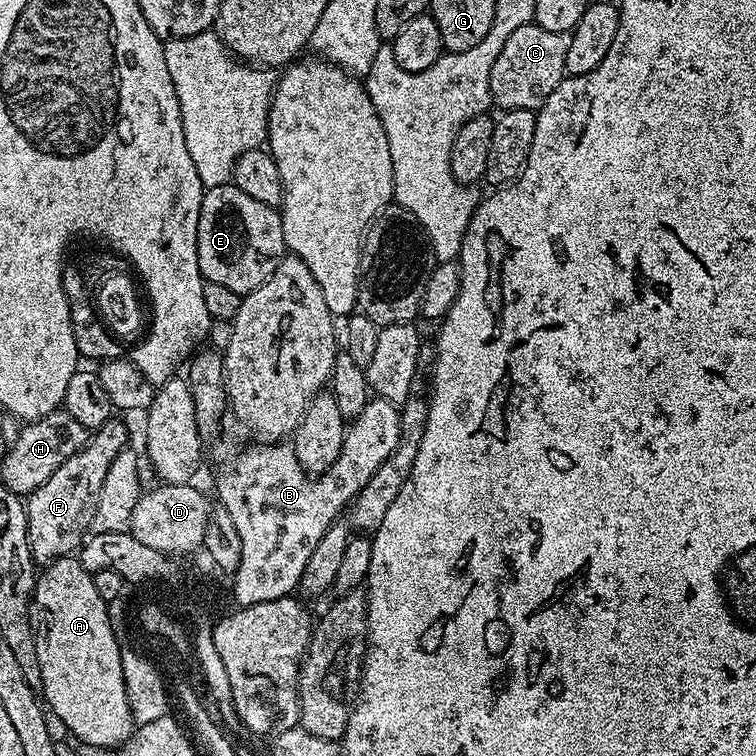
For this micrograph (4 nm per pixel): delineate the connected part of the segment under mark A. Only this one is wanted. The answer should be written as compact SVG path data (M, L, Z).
M75 555L64 556L61 560L47 565L39 573L34 589L34 604L48 615L48 637L36 637L38 666L42 666L43 699L47 707L81 740L92 748L115 750L126 745L134 735L134 719L127 698L126 683L123 681L120 642L116 640L107 616L108 605L94 590L92 573L86 571Z

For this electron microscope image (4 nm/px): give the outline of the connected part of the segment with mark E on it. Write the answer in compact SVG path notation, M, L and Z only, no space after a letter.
M231 182L207 189L200 203L196 231L198 266L205 281L226 286L242 298L258 290L286 255L280 217L277 209L250 198Z

